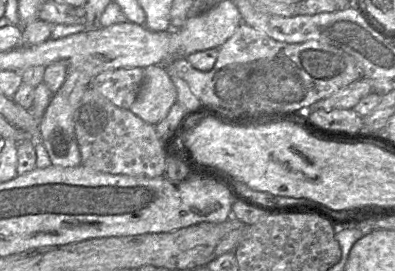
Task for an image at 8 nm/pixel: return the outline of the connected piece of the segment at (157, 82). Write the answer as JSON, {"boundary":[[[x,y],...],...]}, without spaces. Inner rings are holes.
{"boundary":[[[150,65],[144,68],[142,86],[129,110],[155,126],[167,116],[176,102],[176,88],[165,67]]]}

